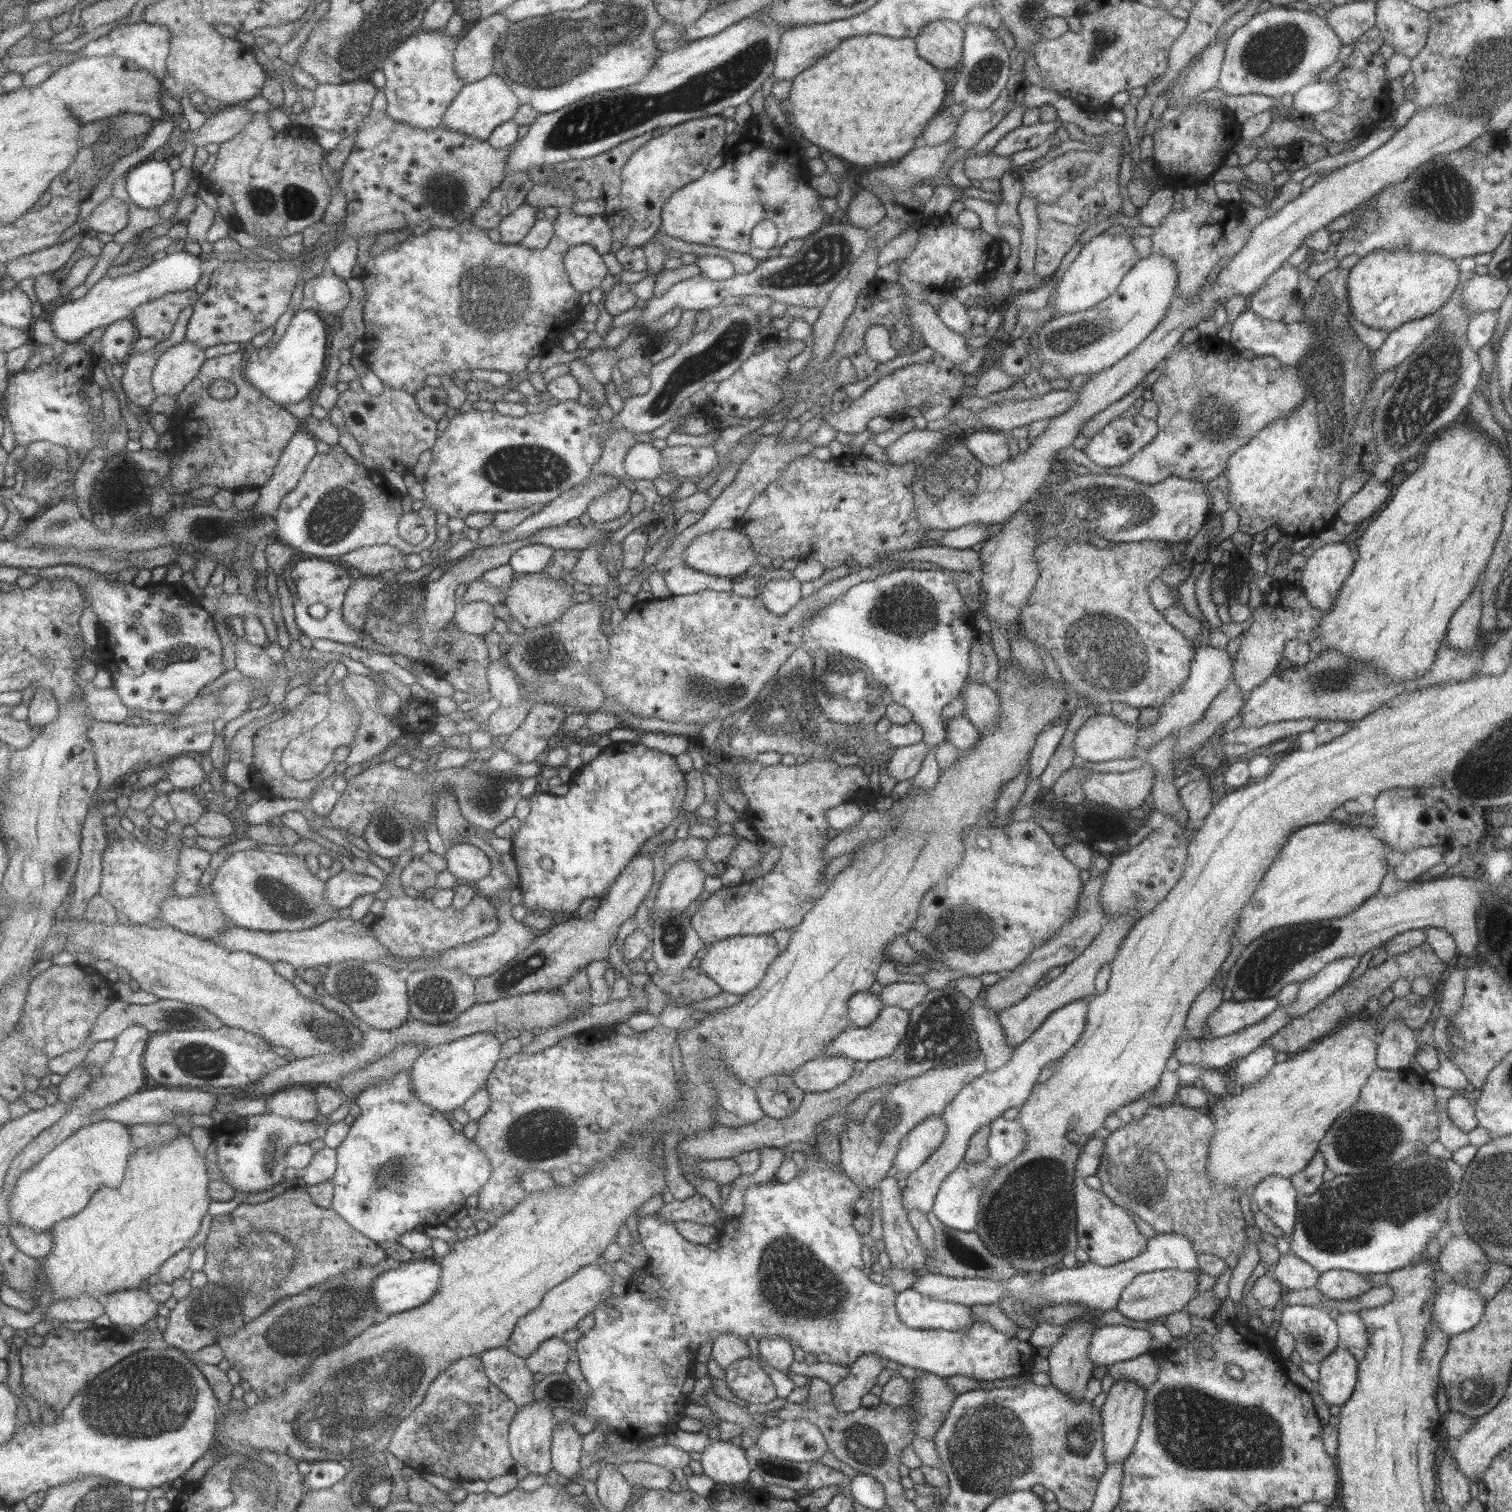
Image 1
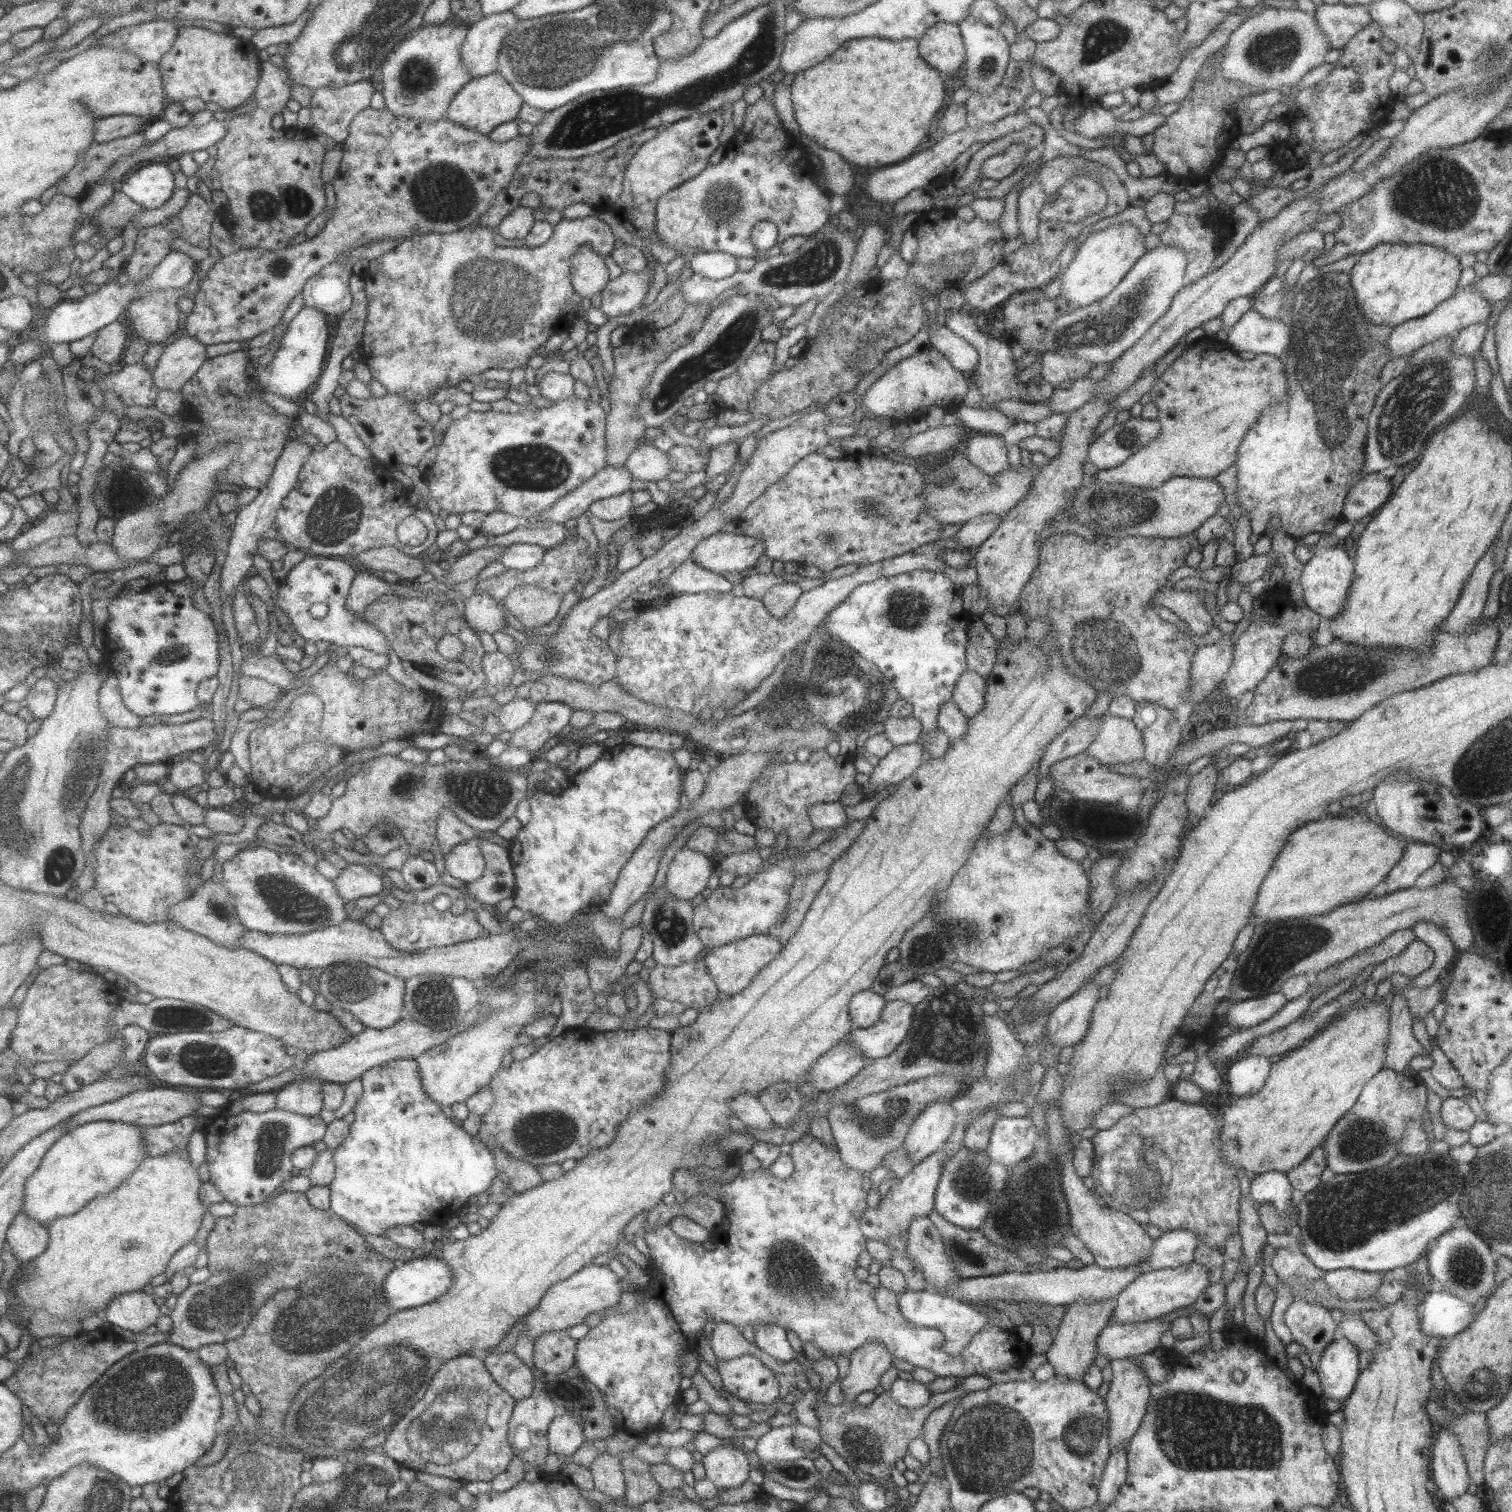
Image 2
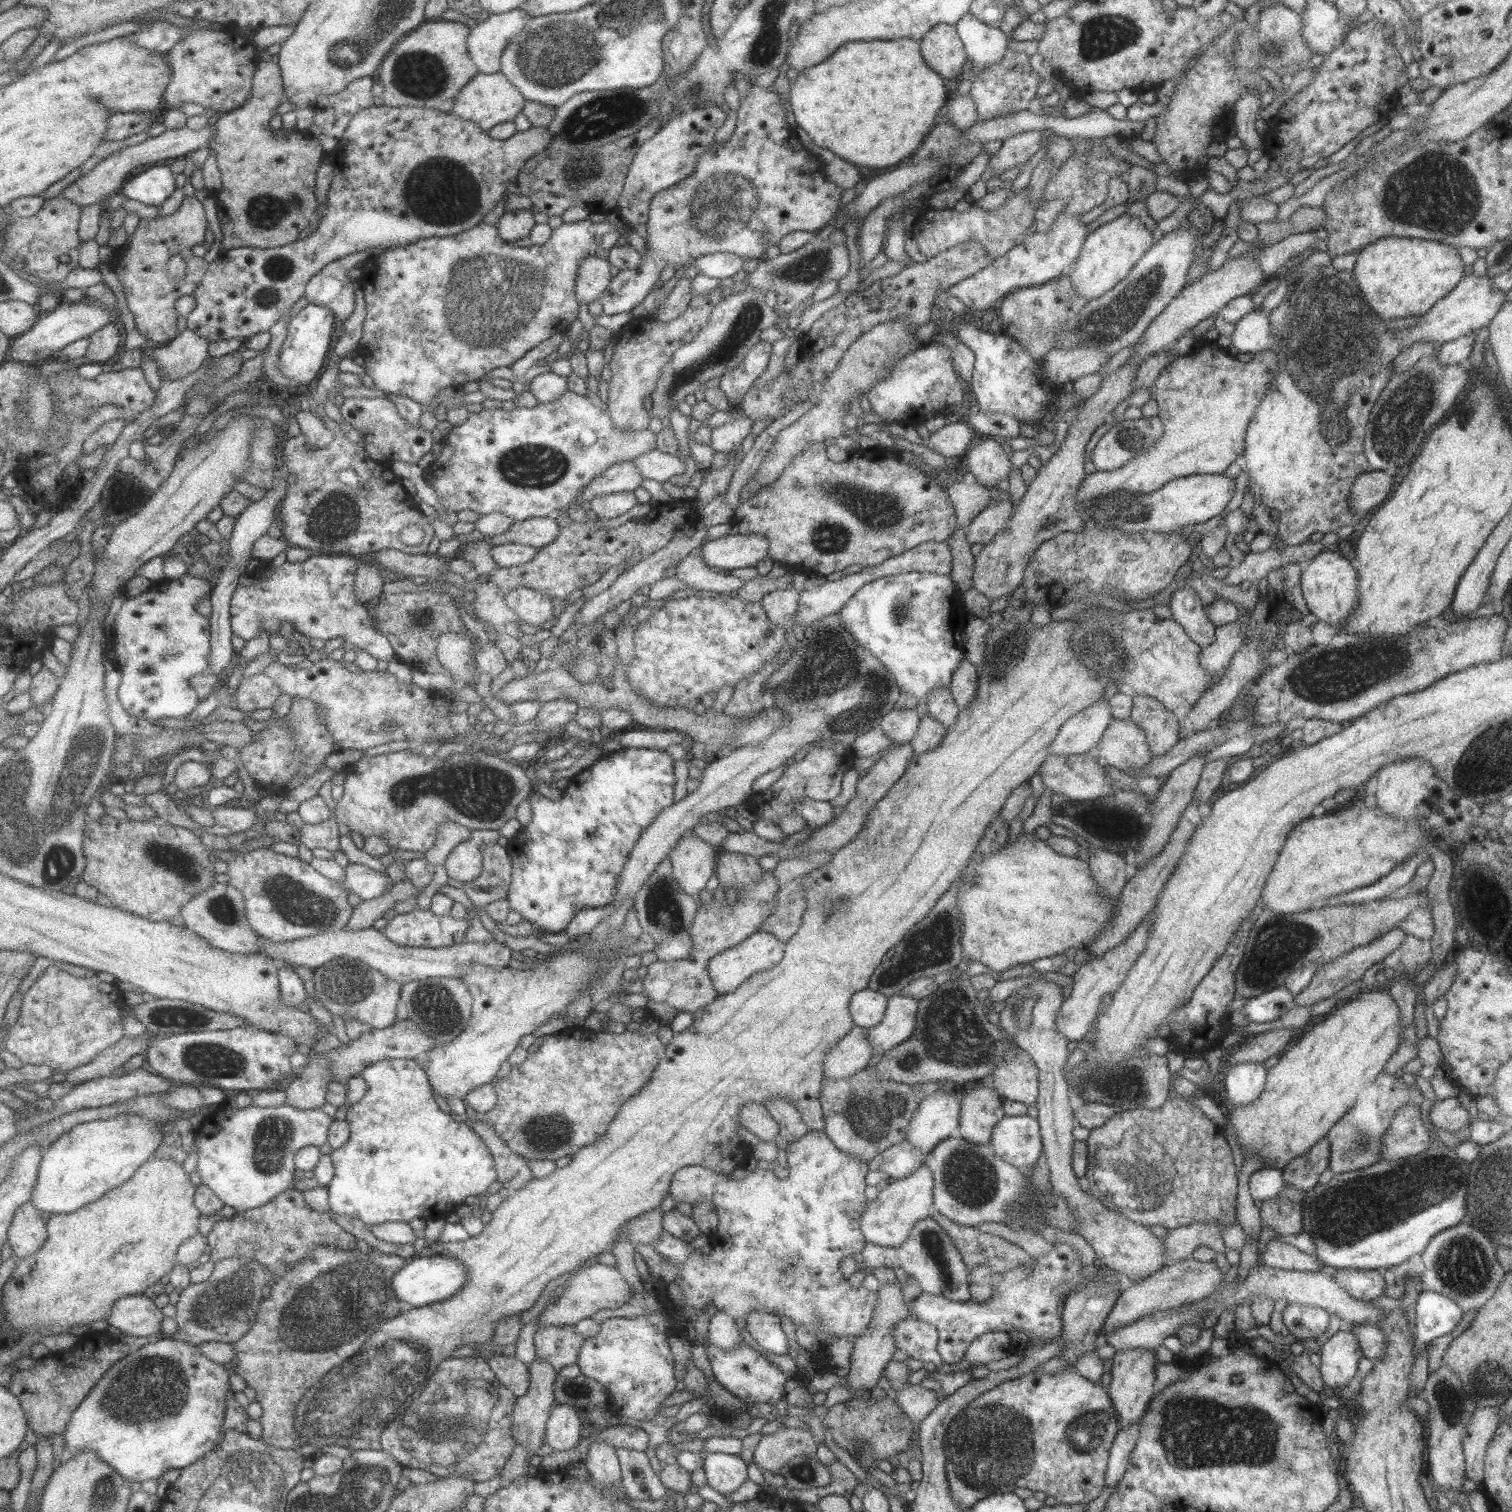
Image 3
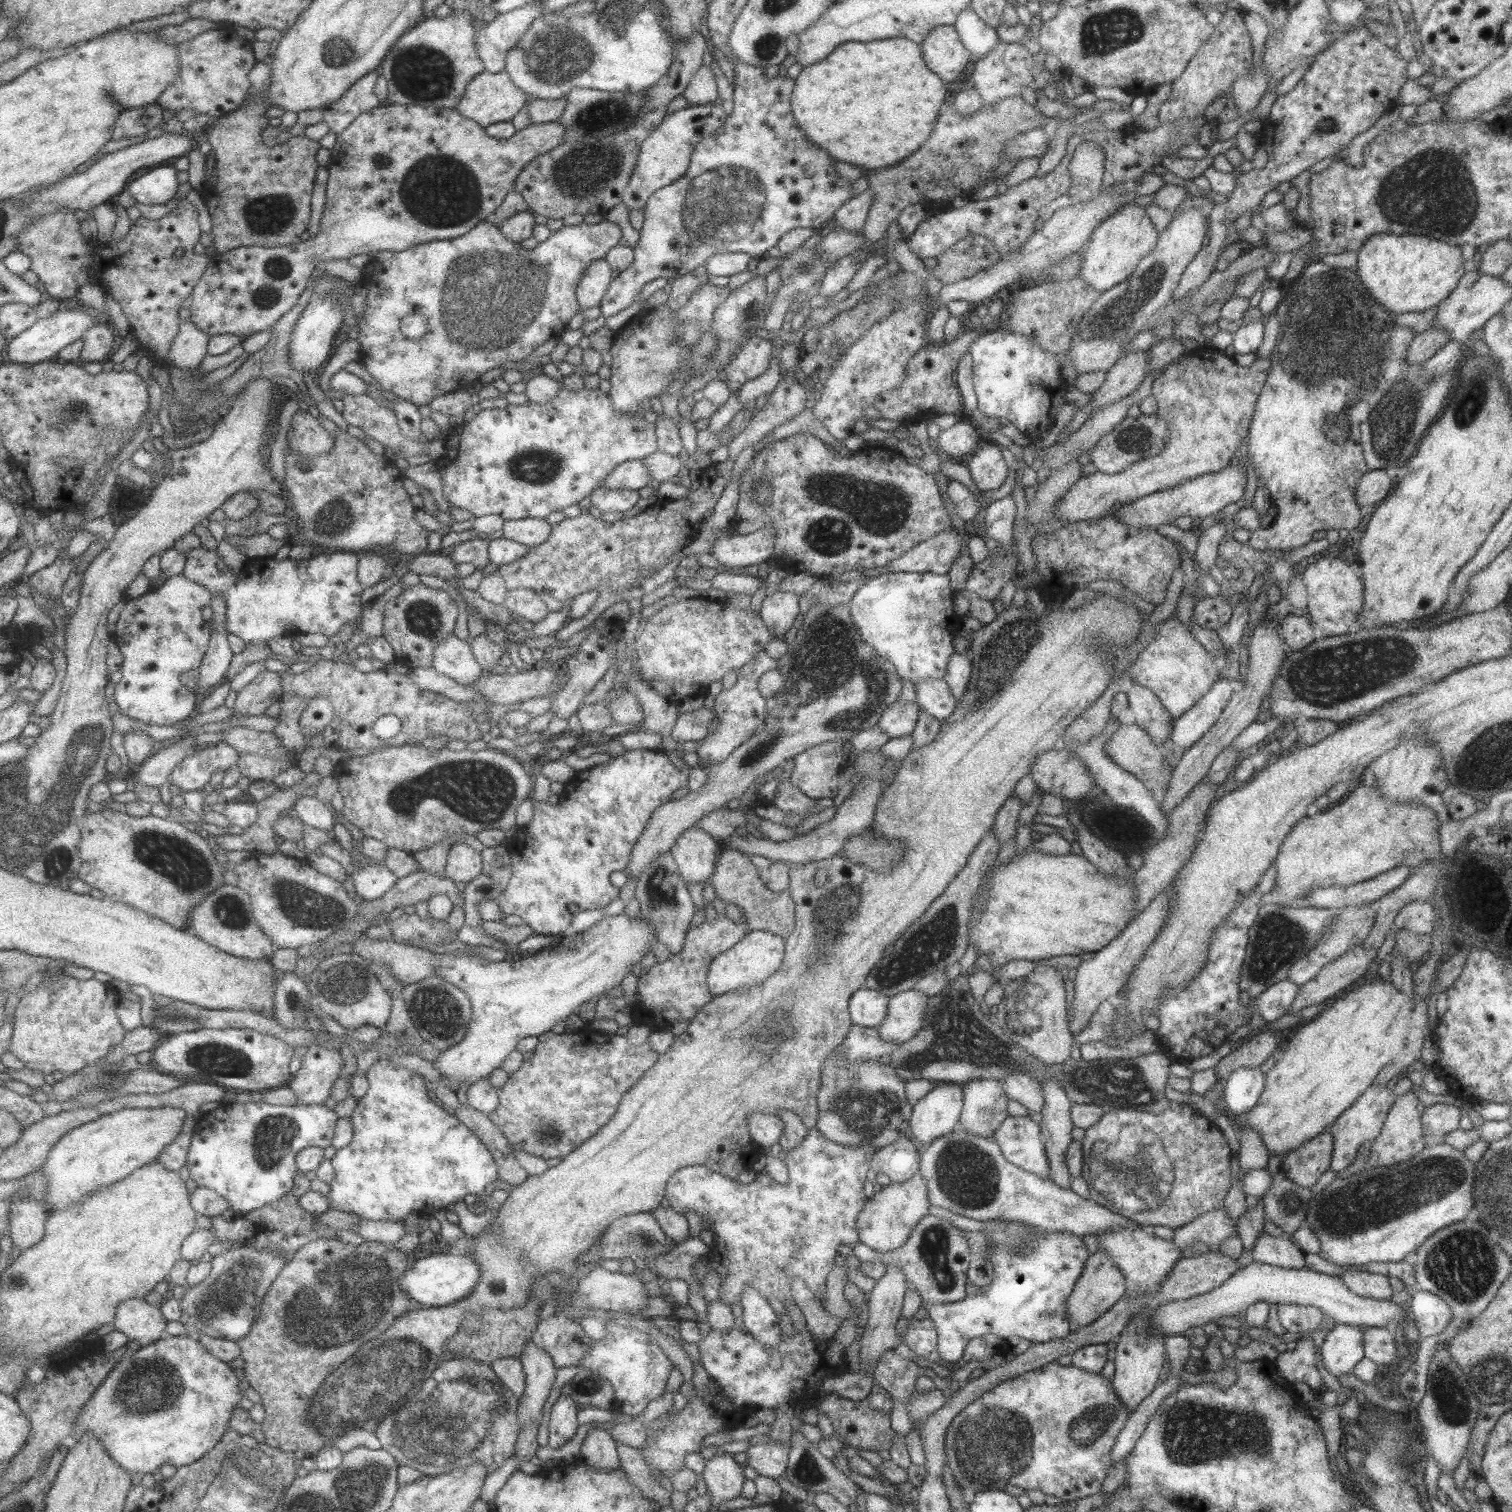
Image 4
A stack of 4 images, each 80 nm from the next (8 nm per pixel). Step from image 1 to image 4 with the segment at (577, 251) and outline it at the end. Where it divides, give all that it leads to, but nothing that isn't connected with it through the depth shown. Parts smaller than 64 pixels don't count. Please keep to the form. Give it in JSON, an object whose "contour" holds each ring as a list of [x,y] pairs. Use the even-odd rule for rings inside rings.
{"contour":[[[604,259],[591,261],[577,284],[576,301],[580,311],[597,306],[603,299],[614,274]]]}

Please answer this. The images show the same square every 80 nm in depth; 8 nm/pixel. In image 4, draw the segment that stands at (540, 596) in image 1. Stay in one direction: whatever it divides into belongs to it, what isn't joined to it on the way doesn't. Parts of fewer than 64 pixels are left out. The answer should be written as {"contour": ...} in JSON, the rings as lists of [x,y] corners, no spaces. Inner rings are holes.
{"contour":[[[515,588],[506,591],[502,605],[512,614],[532,623],[539,622],[549,612],[537,593],[529,588]]]}

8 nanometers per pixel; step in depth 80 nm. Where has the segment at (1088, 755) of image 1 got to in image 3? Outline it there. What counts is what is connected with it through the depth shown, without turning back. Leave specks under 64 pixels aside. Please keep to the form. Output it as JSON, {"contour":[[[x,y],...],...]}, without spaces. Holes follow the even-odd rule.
{"contour":[[[1113,719],[1093,754],[1103,765],[1118,770],[1139,771],[1152,760],[1145,734],[1129,719]]]}

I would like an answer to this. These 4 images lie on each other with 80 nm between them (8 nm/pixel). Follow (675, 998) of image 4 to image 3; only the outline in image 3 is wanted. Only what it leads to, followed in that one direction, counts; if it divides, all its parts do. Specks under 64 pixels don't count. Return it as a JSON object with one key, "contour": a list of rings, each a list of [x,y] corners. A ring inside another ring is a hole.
{"contour":[[[772,870],[763,872],[762,877],[753,886],[737,894],[733,907],[729,907],[725,900],[720,905],[715,901],[710,905],[703,904],[703,907],[696,911],[688,932],[691,941],[688,957],[676,961],[657,960],[647,966],[647,974],[640,979],[647,1000],[666,1002],[675,1008],[677,1013],[691,1014],[713,1002],[719,994],[712,988],[708,976],[708,960],[760,930],[760,922],[774,907],[776,892],[779,890],[773,875]]]}

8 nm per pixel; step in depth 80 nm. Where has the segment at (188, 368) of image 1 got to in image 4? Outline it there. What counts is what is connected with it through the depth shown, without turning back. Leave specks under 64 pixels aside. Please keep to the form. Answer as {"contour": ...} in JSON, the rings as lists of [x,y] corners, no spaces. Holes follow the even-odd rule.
{"contour":[[[193,321],[181,322],[179,334],[175,337],[167,362],[179,368],[200,367],[209,352],[210,334],[203,332]]]}

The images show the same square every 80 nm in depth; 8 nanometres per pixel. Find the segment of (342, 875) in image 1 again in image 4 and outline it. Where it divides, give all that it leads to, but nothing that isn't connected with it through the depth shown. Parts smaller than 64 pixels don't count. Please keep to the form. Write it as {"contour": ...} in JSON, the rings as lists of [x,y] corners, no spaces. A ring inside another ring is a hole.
{"contour":[[[385,865],[355,866],[347,869],[358,897],[366,900],[381,898],[398,879]]]}

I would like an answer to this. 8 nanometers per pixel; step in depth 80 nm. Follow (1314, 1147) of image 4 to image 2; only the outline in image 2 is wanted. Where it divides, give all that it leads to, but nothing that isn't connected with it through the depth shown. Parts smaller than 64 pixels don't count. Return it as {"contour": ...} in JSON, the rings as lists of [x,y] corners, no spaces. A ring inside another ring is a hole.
{"contour":[[[1322,1144],[1317,1145],[1299,1163],[1285,1174],[1295,1194],[1311,1192],[1321,1182],[1321,1174],[1326,1169],[1325,1151]]]}

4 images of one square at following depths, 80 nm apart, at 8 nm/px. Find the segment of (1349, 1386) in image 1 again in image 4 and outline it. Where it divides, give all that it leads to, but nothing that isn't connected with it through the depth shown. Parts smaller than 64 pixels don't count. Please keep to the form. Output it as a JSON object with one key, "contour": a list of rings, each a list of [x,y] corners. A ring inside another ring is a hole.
{"contour":[[[1335,1323],[1325,1334],[1320,1355],[1327,1374],[1349,1374],[1364,1357],[1361,1327]]]}

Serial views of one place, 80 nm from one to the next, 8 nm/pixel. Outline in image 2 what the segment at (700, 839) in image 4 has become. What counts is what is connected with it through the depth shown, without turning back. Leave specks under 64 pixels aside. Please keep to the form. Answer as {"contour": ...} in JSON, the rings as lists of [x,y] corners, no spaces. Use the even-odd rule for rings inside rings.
{"contour":[[[681,847],[667,866],[664,887],[672,897],[689,901],[707,886],[714,866],[713,857]]]}

